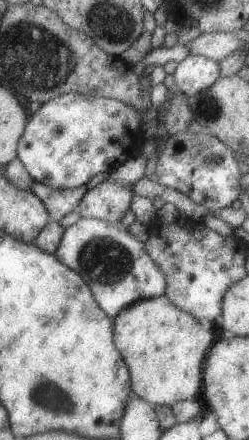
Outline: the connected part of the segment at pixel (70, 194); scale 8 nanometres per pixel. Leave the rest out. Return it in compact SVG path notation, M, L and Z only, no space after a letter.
M34 180L30 190L38 196L47 207L51 219L59 221L69 212L77 210L83 195L87 192L86 186L76 189L54 189L46 184Z

